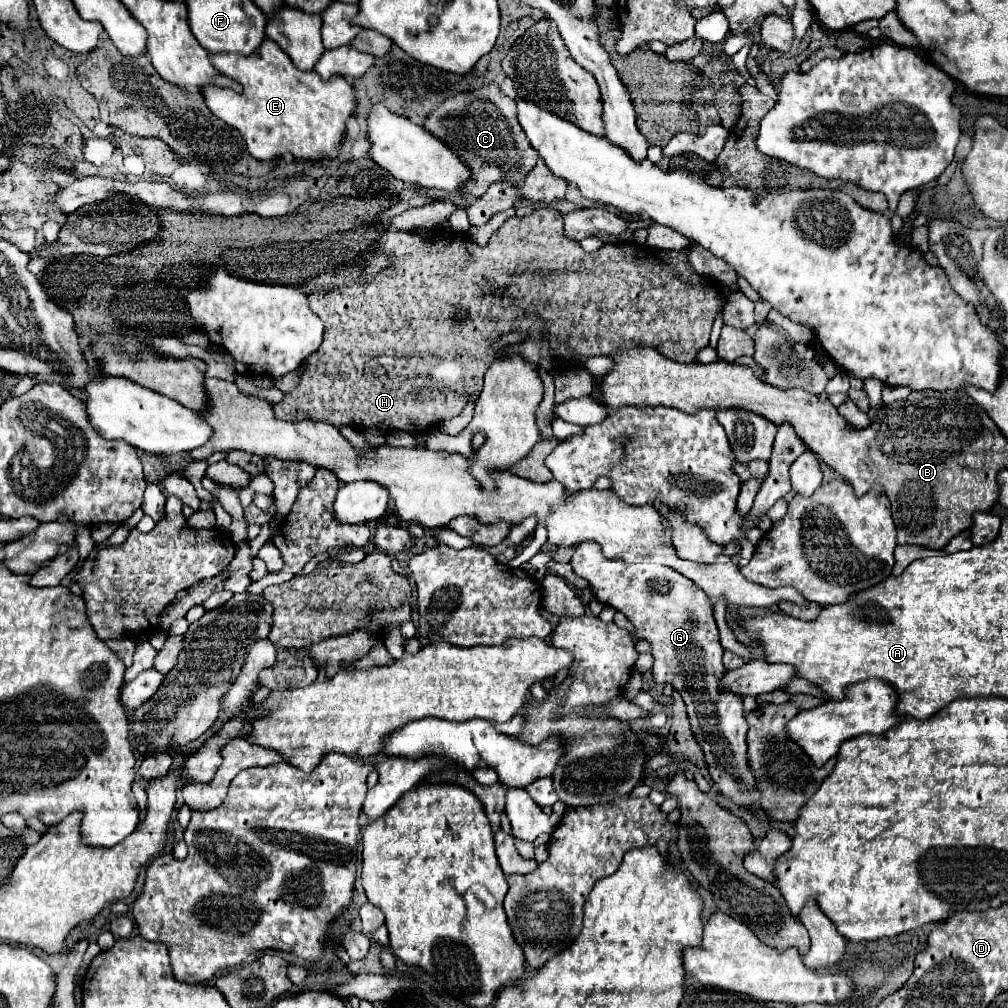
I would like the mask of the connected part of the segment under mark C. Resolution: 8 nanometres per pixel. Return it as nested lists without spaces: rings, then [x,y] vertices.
[[[486,84],[478,90],[448,98],[428,116],[424,128],[446,142],[470,166],[472,176],[464,188],[476,198],[482,196],[492,182],[510,180],[522,184],[524,176],[540,158],[538,152],[530,148],[530,142],[518,124],[516,100],[502,94],[496,84]]]

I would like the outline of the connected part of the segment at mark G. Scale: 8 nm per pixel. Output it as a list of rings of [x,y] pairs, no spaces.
[[[582,542],[572,556],[574,572],[584,578],[596,598],[622,612],[634,626],[634,634],[652,644],[654,680],[672,684],[686,702],[692,732],[704,750],[714,786],[734,804],[758,810],[760,794],[746,768],[746,732],[742,698],[722,688],[722,646],[708,596],[672,568],[656,564],[620,564],[602,556],[596,542]]]

